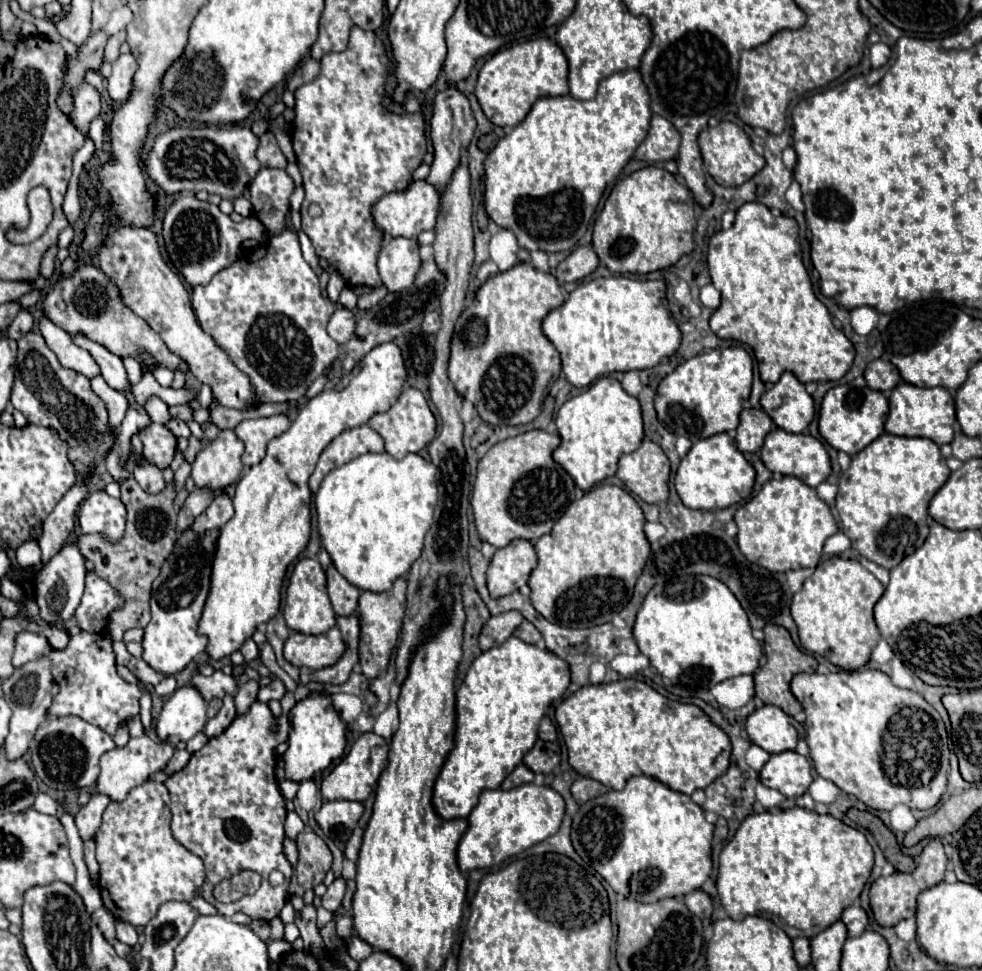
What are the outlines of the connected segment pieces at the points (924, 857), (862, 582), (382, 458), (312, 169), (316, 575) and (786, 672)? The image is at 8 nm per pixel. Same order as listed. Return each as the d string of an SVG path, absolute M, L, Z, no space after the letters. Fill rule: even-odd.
M930 840L922 854L920 854L920 860L918 860L918 866L912 874L902 874L902 872L894 872L892 876L886 876L886 878L878 878L874 880L874 884L870 886L870 908L874 912L874 920L876 924L880 926L896 926L900 920L904 918L912 918L916 914L916 896L942 882L944 878L944 872L946 872L946 854L944 854L944 848L940 844L940 840Z
M838 556L822 560L804 582L802 590L794 594L790 606L802 648L824 656L842 670L864 666L880 640L872 608L882 594L884 586L858 560L844 560Z
M382 452L382 454L364 454L364 456L358 456L356 460L340 466L340 468L332 470L332 472L324 478L320 490L318 490L316 496L314 496L314 506L316 506L316 514L318 514L318 534L320 534L320 540L322 540L322 548L330 554L334 568L336 568L352 586L356 586L356 588L360 588L360 590L386 592L388 588L392 588L394 580L400 578L400 576L404 576L404 574L410 570L412 562L416 562L416 560L420 558L420 552L422 552L422 546L424 546L424 536L426 536L426 532L428 532L430 526L432 526L432 514L434 514L434 506L436 506L436 466L434 466L432 462L428 462L428 460L424 460L420 454L408 454L408 456L404 456L402 460L394 460L394 458L388 456L386 452Z
M352 26L348 48L344 52L324 54L316 80L300 86L294 92L296 118L292 122L292 144L306 190L306 198L300 210L302 232L312 240L316 254L338 268L340 276L346 280L348 286L382 286L376 270L382 232L372 224L370 208L382 194L404 190L410 184L412 172L422 164L422 158L426 154L426 126L422 112L392 114L380 104L384 98L388 64L390 62L386 58L384 44L376 38L376 34ZM310 204L318 204L322 208L322 214L310 216Z
M302 558L294 566L288 588L286 588L284 618L286 618L288 628L302 632L302 634L324 634L336 626L336 614L332 612L332 606L330 606L330 600L326 594L326 574L320 568L318 560Z
M768 624L764 628L764 654L766 654L766 666L762 666L756 674L754 674L754 686L756 686L756 696L764 702L764 704L774 704L778 708L782 708L786 714L794 716L802 710L800 702L792 696L790 692L790 680L794 674L798 672L814 672L818 662L812 654L802 652L790 638L788 630L778 626L778 624Z

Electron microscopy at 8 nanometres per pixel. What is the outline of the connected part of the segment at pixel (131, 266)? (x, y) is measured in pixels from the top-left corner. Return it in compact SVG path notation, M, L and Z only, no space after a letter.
M122 228L110 236L98 254L100 270L118 286L120 300L134 314L144 318L148 326L162 336L168 350L178 354L192 374L212 386L214 396L226 408L244 410L256 404L256 392L250 378L236 368L232 358L206 334L192 310L190 294L176 270L162 258L156 234L146 228Z

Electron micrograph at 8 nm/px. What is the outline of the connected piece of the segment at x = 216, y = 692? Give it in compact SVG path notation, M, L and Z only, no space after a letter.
M216 670L212 676L194 674L190 678L188 686L196 688L206 702L210 702L212 698L224 698L226 694L236 694L236 682L234 682L234 678L222 674L220 670Z

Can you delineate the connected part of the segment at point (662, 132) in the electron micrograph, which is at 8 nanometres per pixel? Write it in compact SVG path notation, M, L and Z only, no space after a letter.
M652 116L650 130L636 150L636 158L644 162L666 162L676 158L680 146L678 130L662 116Z

